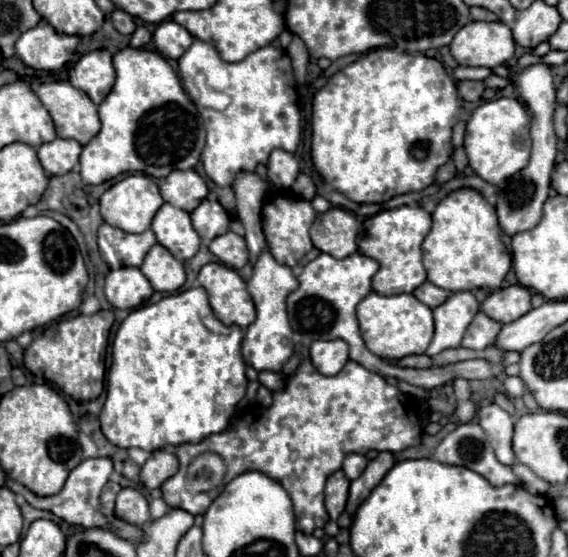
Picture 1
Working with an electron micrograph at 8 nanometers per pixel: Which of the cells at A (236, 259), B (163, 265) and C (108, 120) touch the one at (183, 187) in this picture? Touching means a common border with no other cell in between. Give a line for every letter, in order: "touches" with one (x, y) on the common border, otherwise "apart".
A: apart
B: apart
C: touches (173, 170)

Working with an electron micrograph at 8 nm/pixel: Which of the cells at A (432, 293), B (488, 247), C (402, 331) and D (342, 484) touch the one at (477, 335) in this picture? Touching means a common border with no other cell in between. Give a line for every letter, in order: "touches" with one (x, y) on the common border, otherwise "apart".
A: apart
B: apart
C: apart
D: apart

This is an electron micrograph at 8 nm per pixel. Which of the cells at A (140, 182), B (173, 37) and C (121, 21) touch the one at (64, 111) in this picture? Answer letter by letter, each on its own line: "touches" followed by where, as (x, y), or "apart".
A: apart
B: apart
C: apart

